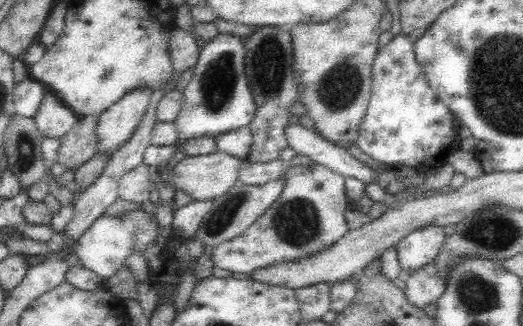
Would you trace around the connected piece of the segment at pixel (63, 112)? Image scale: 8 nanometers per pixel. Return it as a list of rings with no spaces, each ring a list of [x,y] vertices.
[[[47,91],[34,118],[36,126],[45,137],[63,138],[75,125],[79,115],[69,109],[53,92]]]

